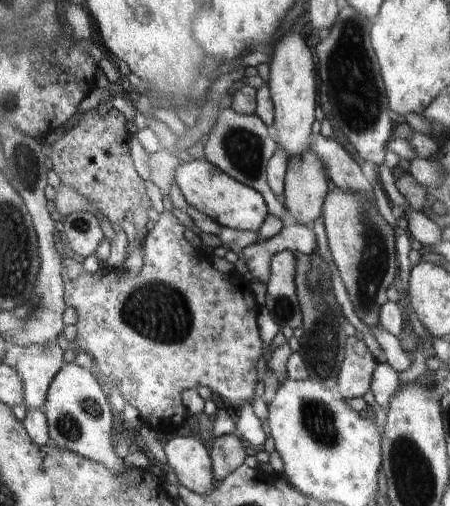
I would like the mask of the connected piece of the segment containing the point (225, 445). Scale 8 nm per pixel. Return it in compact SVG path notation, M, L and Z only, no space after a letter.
M235 433L223 434L212 440L210 459L214 463L214 481L223 481L244 464L246 449Z

